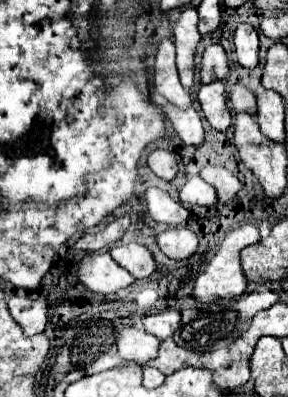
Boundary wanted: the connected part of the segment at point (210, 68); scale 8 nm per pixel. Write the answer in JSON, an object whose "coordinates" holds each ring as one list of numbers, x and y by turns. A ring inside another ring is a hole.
{"coordinates":[[209,45,201,61,201,81,213,83,229,77,229,61,221,45]]}

